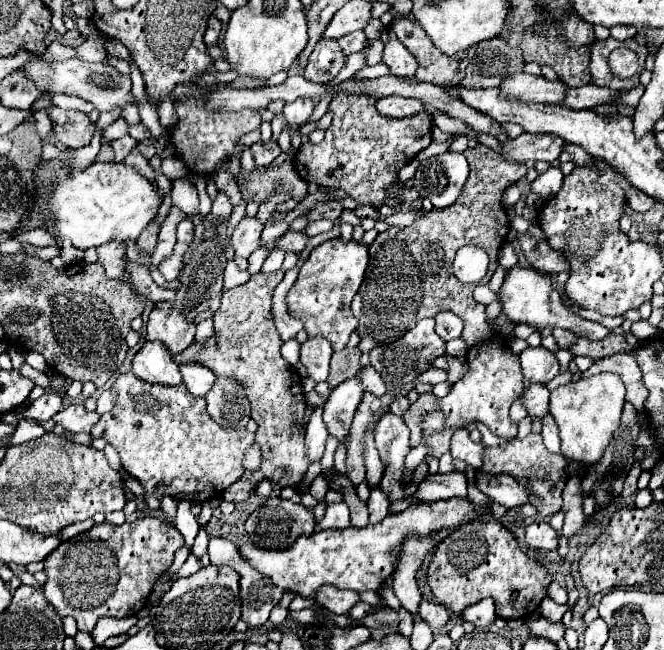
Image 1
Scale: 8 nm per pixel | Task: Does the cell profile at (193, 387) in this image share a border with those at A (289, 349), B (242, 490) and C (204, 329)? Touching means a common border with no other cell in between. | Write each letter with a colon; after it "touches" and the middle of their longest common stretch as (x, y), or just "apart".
A: apart
B: touches (201, 365)
C: apart

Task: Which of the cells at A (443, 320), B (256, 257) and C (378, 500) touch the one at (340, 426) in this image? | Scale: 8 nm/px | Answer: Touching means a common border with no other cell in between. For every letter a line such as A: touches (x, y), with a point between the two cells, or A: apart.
A: apart
B: apart
C: apart

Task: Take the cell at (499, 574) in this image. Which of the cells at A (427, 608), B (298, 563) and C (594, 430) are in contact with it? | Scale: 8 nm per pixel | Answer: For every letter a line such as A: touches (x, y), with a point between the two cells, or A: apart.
A: touches (442, 605)
B: touches (469, 521)
C: apart

